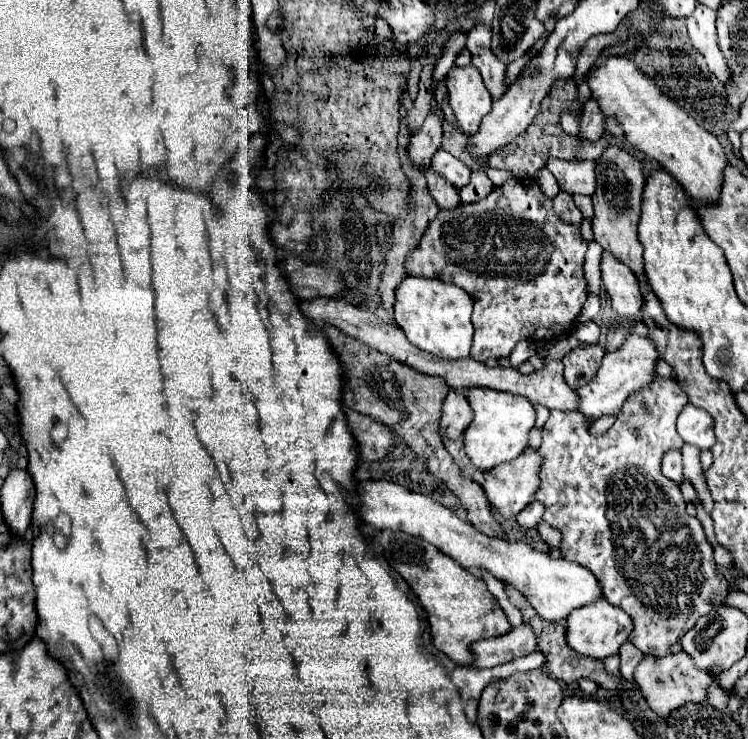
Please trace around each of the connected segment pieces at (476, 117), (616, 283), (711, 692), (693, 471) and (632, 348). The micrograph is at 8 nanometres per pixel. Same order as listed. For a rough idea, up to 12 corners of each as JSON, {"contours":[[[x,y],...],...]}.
{"contours":[[[454,64],[446,74],[450,108],[466,134],[492,108],[478,68]],[[610,252],[600,272],[612,308],[640,320],[638,278]],[[718,684],[708,686],[708,702],[726,710],[730,696]],[[684,444],[684,478],[696,488],[706,514],[714,508],[704,472],[700,450]],[[628,336],[576,390],[592,422],[616,416],[628,394],[650,384],[658,350]]]}

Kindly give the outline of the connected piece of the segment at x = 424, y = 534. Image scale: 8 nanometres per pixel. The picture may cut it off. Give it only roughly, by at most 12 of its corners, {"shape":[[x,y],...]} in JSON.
{"shape":[[360,482],[364,526],[488,570],[546,622],[602,596],[590,570],[490,538],[394,482]]}

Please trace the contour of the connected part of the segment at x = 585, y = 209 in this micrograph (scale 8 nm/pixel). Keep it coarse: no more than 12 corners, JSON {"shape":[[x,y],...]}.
{"shape":[[574,196],[584,218],[592,220],[594,208],[588,196]]}

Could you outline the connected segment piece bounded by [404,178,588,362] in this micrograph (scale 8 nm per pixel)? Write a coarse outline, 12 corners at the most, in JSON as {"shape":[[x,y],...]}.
{"shape":[[536,180],[440,210],[410,276],[474,300],[470,358],[570,334],[586,240]]}

